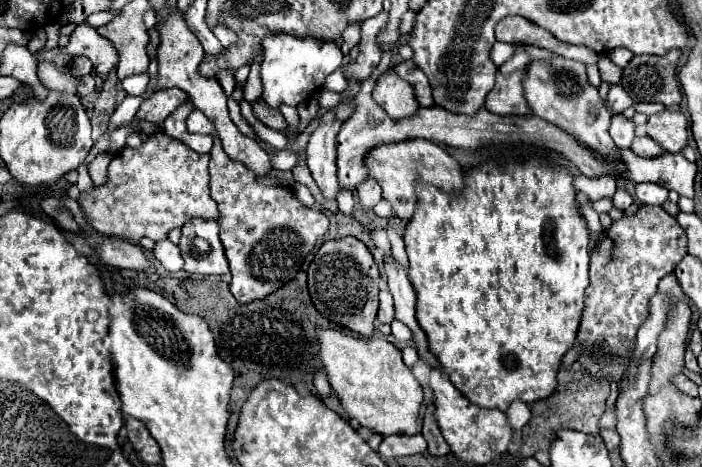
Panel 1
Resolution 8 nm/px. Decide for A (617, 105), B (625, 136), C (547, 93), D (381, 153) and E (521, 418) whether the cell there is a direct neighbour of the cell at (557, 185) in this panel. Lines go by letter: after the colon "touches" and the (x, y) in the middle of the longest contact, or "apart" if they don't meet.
A: apart
B: apart
C: apart
D: touches (435, 186)
E: touches (514, 400)

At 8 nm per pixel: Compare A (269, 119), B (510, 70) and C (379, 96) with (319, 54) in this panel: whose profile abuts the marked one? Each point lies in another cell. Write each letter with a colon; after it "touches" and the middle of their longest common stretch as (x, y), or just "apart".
A: touches (268, 105)
B: apart
C: apart

